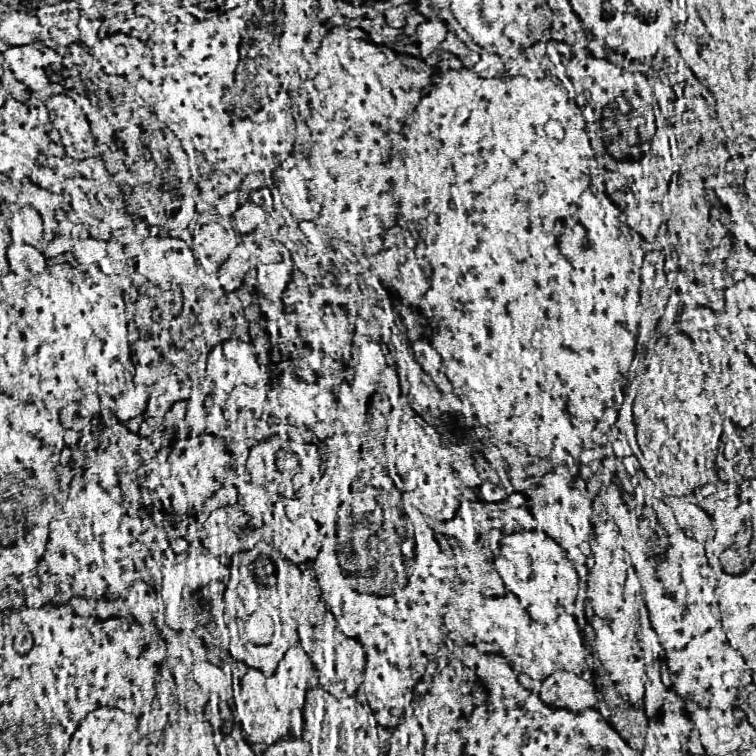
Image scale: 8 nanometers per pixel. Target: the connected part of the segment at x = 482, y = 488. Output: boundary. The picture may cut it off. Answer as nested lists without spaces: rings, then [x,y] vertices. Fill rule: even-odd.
[[[483,481],[483,483],[479,485],[479,493],[481,493],[481,497],[483,497],[485,501],[499,501],[499,499],[505,495],[505,491],[503,491],[499,485],[489,483],[489,481]]]

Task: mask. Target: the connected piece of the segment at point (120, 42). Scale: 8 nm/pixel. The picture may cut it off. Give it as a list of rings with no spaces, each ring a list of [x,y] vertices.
[[[113,33],[103,39],[99,39],[89,53],[93,59],[101,65],[101,69],[109,75],[123,75],[127,73],[143,53],[143,43],[135,37],[123,35],[123,33]]]

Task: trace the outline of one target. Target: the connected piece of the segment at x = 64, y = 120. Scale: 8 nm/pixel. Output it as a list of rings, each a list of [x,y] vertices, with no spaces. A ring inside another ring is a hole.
[[[65,93],[49,95],[43,105],[51,117],[51,125],[61,135],[63,153],[71,159],[89,157],[93,153],[93,141],[81,107]]]

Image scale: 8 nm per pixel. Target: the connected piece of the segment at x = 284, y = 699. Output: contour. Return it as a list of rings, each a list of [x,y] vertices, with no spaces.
[[[291,645],[279,659],[273,673],[263,673],[259,669],[247,667],[239,685],[241,693],[235,699],[235,715],[243,731],[259,743],[271,743],[279,737],[301,735],[303,729],[303,699],[309,687],[319,683],[311,659],[299,645]]]

